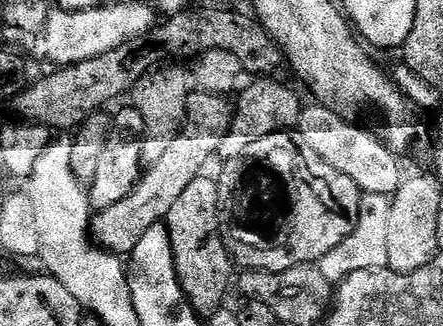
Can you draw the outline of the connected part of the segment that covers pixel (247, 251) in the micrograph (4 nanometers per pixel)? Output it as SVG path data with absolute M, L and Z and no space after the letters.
M288 131L276 132L259 142L251 150L254 164L245 168L238 174L237 180L224 181L221 184L221 233L223 242L229 251L229 257L233 259L238 269L250 272L277 272L290 270L293 266L301 263L318 263L339 242L343 242L355 230L359 218L359 202L362 193L355 182L346 176L340 177L341 183L341 216L336 216L329 209L325 200L317 197L317 192L305 181L301 168L297 165L297 159L303 153L303 145L300 139L293 140Z

